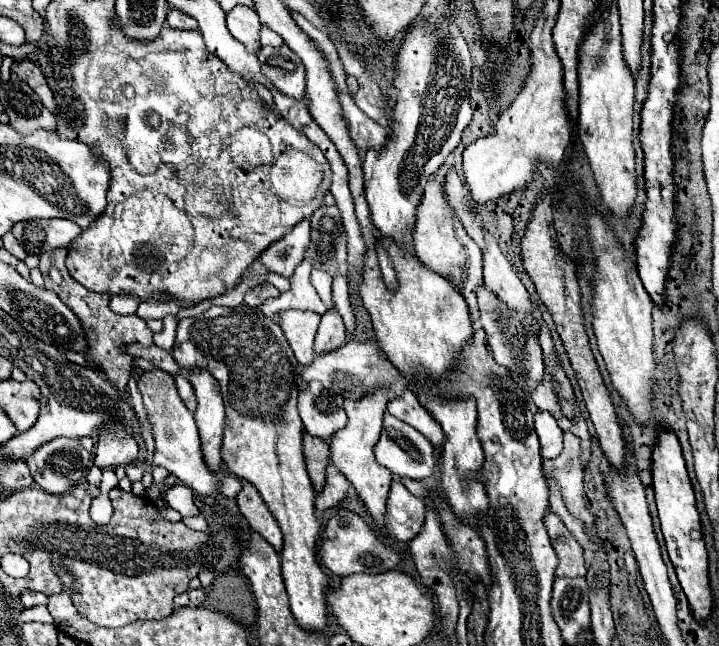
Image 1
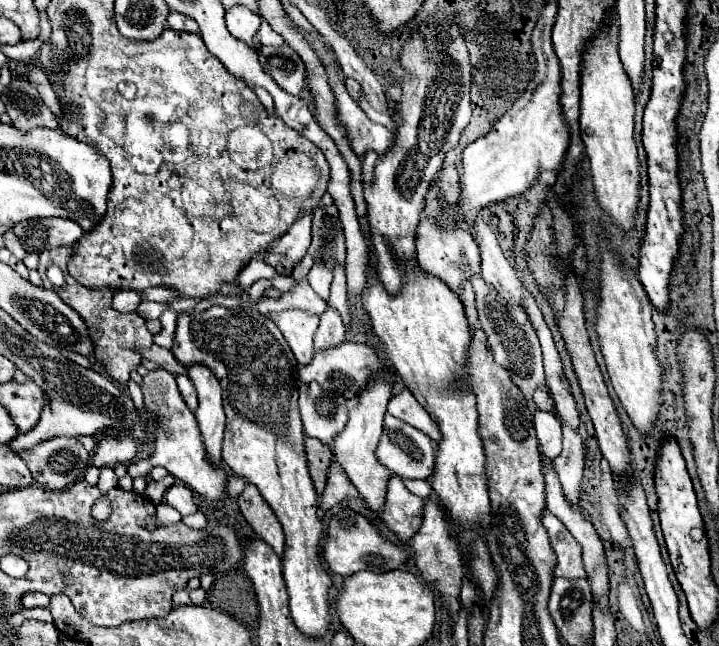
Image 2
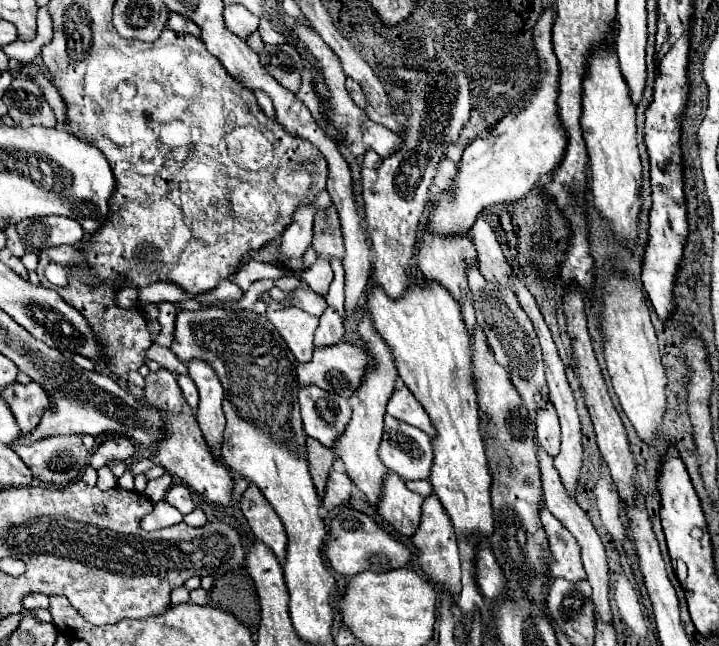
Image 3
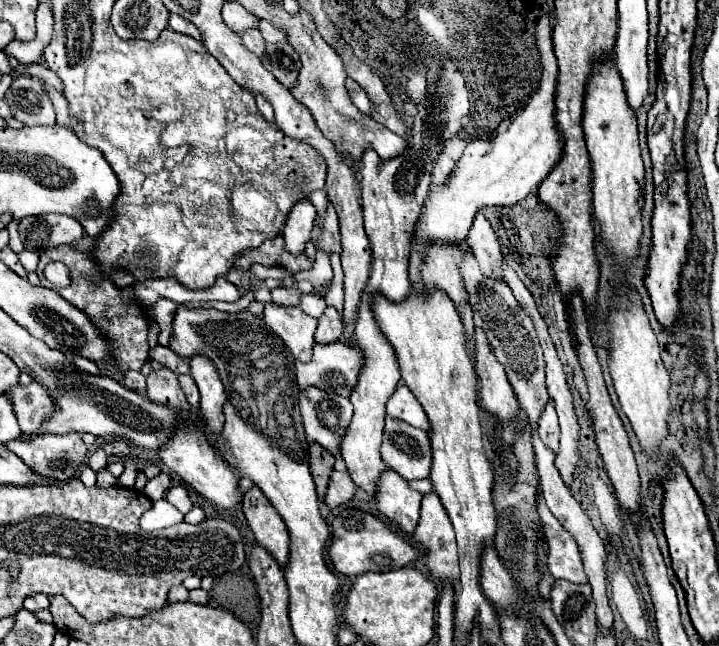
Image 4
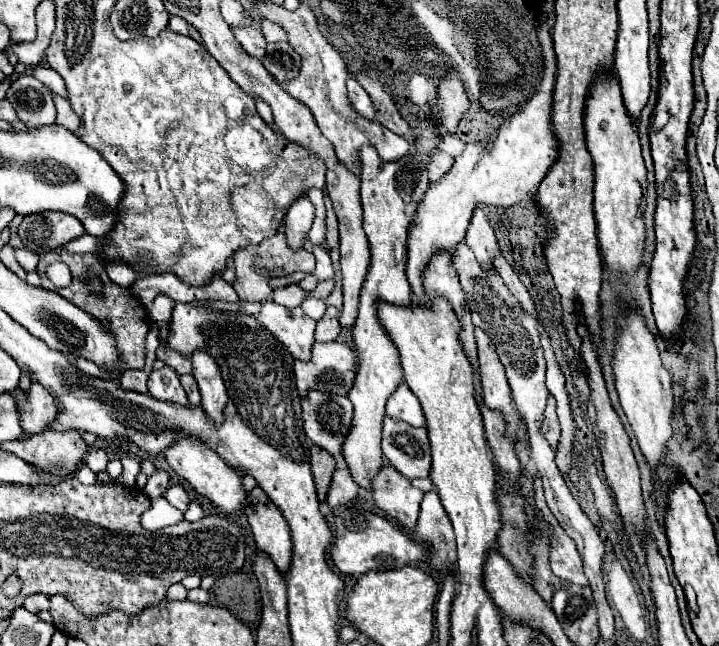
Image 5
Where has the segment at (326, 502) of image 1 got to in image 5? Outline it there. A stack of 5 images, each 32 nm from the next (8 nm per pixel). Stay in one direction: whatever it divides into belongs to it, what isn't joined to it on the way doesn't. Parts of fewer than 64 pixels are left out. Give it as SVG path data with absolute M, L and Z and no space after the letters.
M344 466L344 468L338 468L332 476L332 484L330 484L330 492L328 492L328 506L336 508L336 506L342 506L350 500L354 500L358 496L358 490L360 486L352 480L350 476L350 470Z

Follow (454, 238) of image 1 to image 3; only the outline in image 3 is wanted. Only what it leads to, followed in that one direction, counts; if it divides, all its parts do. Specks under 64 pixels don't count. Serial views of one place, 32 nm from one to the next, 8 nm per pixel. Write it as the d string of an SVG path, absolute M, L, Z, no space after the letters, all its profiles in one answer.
M422 236L418 248L420 248L418 266L420 266L424 280L438 282L454 296L454 300L460 304L466 330L468 334L472 334L476 318L474 318L474 308L472 308L472 294L468 292L468 284L464 280L464 260L476 260L476 248L472 248L472 242L468 240L468 236L456 236L456 240L440 240L440 236Z

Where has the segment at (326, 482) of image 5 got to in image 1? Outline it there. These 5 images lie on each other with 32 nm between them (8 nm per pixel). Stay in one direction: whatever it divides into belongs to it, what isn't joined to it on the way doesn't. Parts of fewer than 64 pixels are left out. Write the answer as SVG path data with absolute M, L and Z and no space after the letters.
M304 434L304 456L306 456L306 468L312 486L316 492L320 492L324 488L326 466L330 462L330 446L324 440L316 440Z

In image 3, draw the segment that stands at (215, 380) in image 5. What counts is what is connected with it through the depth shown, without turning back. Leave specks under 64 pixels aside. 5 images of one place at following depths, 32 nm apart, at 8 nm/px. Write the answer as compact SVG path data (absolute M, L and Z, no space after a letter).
M196 358L192 360L192 364L188 364L188 370L190 378L194 380L200 392L200 406L196 412L196 420L212 452L220 456L220 436L224 430L224 412L222 412L224 388L208 362Z

